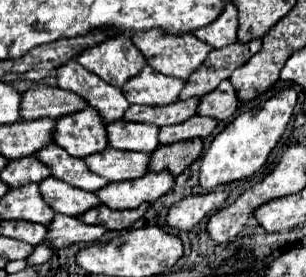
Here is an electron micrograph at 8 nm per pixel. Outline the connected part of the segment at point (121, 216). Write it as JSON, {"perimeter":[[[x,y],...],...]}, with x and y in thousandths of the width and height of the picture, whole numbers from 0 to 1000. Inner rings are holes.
{"perimeter":[[[480,729],[441,758],[363,758],[356,744],[324,736],[324,744],[297,751],[291,765],[265,773],[258,787],[278,809],[324,809],[324,816],[343,816],[350,830],[408,830],[428,809],[441,809],[474,773],[480,751],[487,751]]]}

